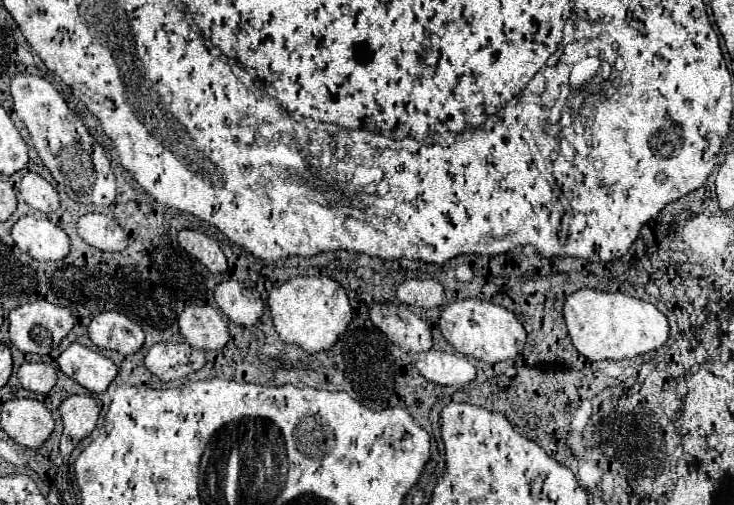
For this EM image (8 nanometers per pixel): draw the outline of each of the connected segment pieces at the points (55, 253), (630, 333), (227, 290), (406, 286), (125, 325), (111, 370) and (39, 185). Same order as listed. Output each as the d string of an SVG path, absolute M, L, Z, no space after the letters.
M25 215L13 225L11 235L17 247L37 261L61 261L69 253L67 233L49 219Z
M579 289L565 299L563 317L573 347L591 361L637 357L663 347L669 337L667 317L655 305L623 293Z
M233 279L221 281L213 295L221 311L237 325L251 327L263 315L264 304L260 296L252 289L241 287L241 283Z
M407 279L397 289L397 299L409 307L439 307L445 301L443 287L433 279Z
M115 311L99 313L93 319L89 325L89 337L97 347L115 349L123 355L139 351L145 339L143 329L135 321Z
M71 343L59 355L57 363L67 377L95 395L105 393L109 383L117 377L117 367L109 357L79 343Z
M27 173L21 179L19 193L25 199L25 203L37 211L55 213L59 209L57 189L47 179L43 179L39 173Z

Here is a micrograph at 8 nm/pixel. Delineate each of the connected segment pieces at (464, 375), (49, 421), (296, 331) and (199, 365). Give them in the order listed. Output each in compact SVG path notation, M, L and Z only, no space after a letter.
M431 349L417 359L415 367L427 381L437 385L461 387L475 379L475 365L467 357L449 351Z
M11 399L1 409L1 429L21 447L37 449L53 433L53 415L37 399Z
M295 277L275 287L269 293L269 311L277 335L289 343L299 345L307 353L319 353L335 345L339 335L351 323L351 305L345 289L329 277Z
M157 343L147 351L145 367L153 375L157 375L159 379L171 381L171 379L179 379L179 377L185 377L189 373L203 369L205 367L205 353L203 353L203 349L193 349L189 343Z

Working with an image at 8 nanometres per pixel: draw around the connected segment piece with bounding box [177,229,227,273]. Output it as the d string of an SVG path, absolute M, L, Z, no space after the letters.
M183 229L179 231L177 241L189 255L199 259L211 273L223 273L227 269L227 259L219 249L219 245L201 231Z

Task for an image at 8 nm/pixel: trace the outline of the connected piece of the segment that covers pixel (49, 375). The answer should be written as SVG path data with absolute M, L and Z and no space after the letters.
M23 363L17 371L17 377L27 391L41 395L47 395L57 383L57 371L49 363Z

